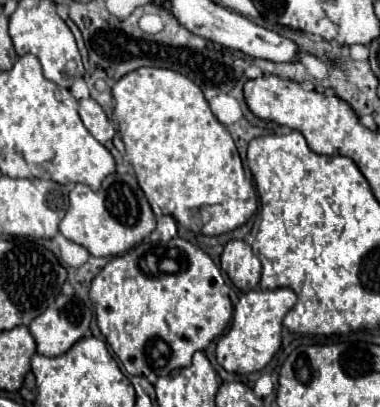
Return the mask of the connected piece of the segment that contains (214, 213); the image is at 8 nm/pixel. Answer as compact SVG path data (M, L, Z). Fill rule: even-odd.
M137 68L115 82L113 98L113 121L125 144L139 186L156 216L171 215L195 234L215 236L243 226L257 212L257 192L245 175L237 146L227 128L213 116L209 102L195 82L169 68Z

